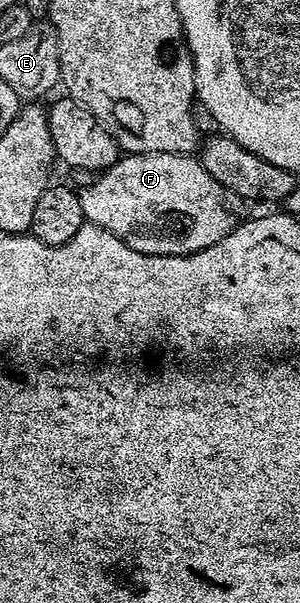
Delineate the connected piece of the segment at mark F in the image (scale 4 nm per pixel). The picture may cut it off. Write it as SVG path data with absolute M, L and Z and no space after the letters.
M126 154L109 170L101 171L78 199L87 223L103 226L114 234L117 230L130 230L134 222L156 220L166 210L186 210L186 214L194 214L194 222L202 230L202 242L198 242L202 249L228 236L244 218L240 195L224 188L197 157L188 154Z

